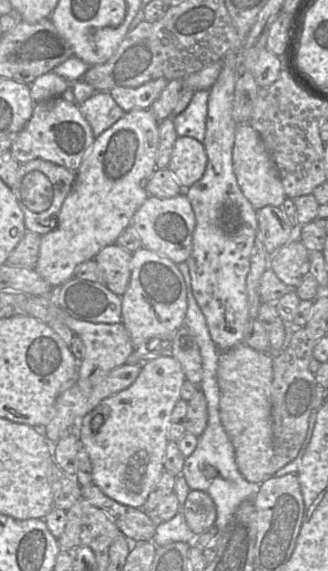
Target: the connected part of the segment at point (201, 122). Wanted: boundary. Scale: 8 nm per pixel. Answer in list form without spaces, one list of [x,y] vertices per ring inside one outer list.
[[[209,90],[195,92],[188,107],[172,117],[178,137],[192,137],[203,143],[206,133]]]

